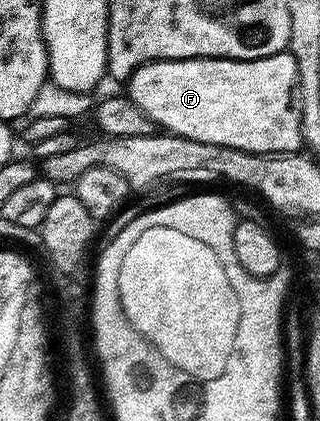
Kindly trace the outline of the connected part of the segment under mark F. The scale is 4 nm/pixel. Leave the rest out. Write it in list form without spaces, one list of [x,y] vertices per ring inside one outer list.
[[[285,49],[267,55],[261,59],[163,59],[153,63],[144,63],[126,81],[126,94],[129,99],[156,123],[157,128],[165,132],[181,135],[194,141],[206,141],[214,145],[226,145],[234,149],[252,151],[255,155],[290,155],[301,150],[304,138],[302,137],[302,117],[300,116],[300,90],[298,89],[298,65],[294,65],[292,52]]]

